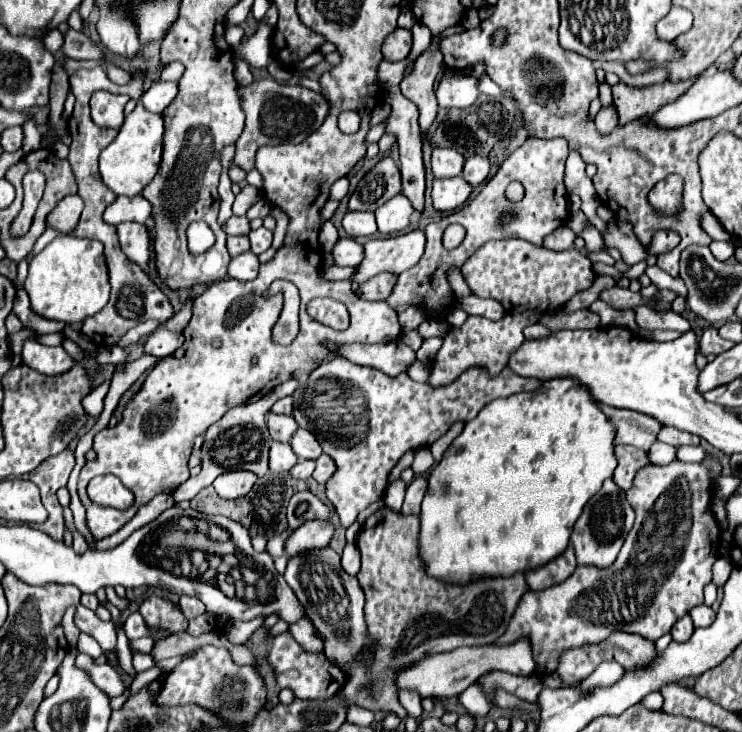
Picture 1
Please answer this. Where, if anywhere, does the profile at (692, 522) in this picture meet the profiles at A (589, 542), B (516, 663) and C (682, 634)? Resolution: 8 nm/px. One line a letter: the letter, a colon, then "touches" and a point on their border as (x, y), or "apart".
A: touches (624, 540)
B: touches (529, 644)
C: touches (677, 621)

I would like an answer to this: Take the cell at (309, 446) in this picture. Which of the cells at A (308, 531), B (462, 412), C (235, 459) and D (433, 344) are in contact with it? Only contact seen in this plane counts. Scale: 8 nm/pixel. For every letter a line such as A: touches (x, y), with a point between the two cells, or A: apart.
A: apart
B: touches (314, 436)
C: apart
D: apart

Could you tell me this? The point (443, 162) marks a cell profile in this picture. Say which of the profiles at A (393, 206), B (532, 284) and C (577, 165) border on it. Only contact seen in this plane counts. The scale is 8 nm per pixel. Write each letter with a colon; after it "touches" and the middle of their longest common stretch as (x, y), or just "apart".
A: apart
B: apart
C: apart

